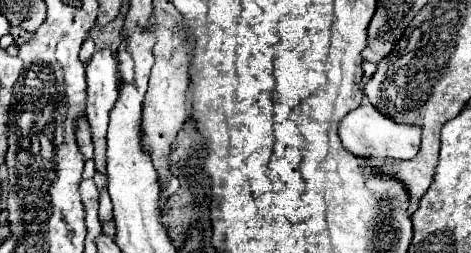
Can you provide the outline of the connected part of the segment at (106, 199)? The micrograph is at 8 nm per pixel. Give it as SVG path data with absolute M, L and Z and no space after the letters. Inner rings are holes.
M106 190L100 192L100 220L108 220L112 218L112 202Z

